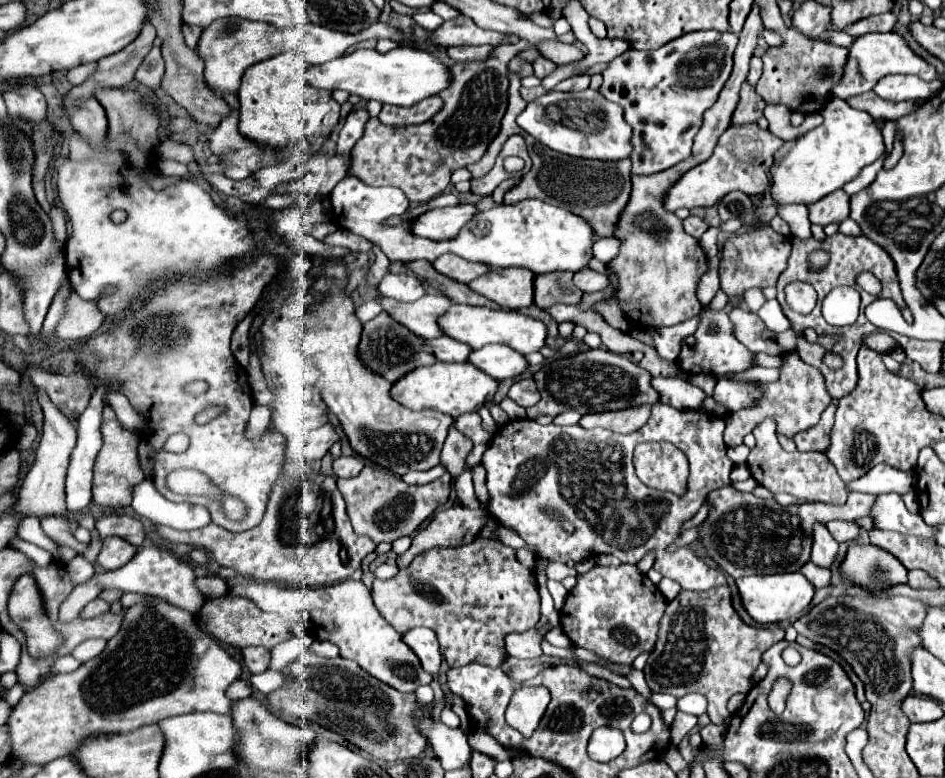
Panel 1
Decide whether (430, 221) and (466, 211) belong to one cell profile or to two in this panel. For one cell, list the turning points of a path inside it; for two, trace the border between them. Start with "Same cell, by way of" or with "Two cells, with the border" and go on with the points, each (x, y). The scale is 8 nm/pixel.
Same cell, by way of (448, 218)

